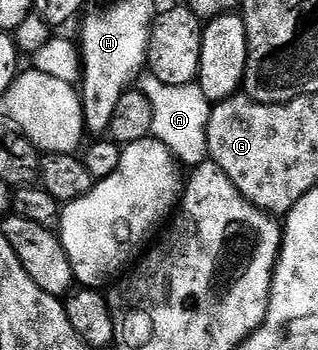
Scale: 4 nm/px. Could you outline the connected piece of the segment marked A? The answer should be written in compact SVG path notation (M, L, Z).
M153 76L153 85L146 95L152 105L152 138L160 140L184 166L194 167L206 161L206 127L212 104L200 86L196 82L173 86Z

